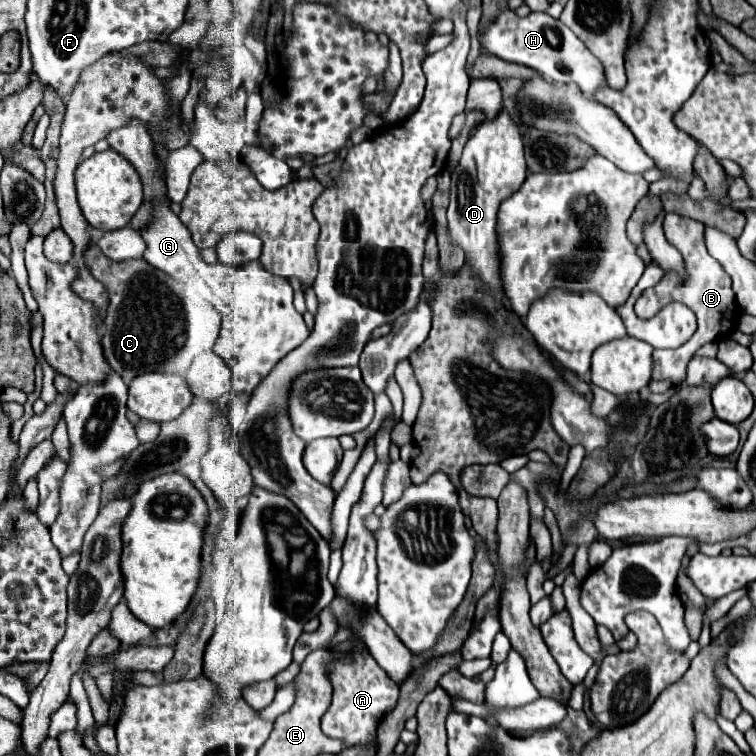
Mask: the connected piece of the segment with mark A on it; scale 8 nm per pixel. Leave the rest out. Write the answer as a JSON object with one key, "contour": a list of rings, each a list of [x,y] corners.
{"contour":[[[358,646],[358,652],[354,652],[354,664],[336,664],[330,668],[330,682],[334,686],[334,696],[330,708],[322,716],[322,732],[326,732],[330,738],[344,740],[346,746],[370,742],[370,738],[376,734],[378,722],[396,706],[400,692],[398,684],[388,678],[378,662],[364,650],[364,646]]]}

